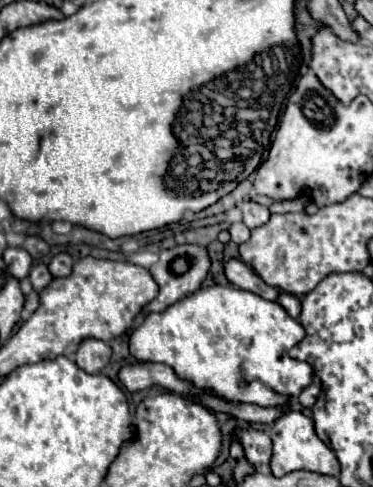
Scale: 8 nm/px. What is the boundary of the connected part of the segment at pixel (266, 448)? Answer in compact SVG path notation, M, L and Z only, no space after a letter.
M235 429L233 431L233 439L237 439L243 445L245 459L253 467L269 465L271 463L273 445L271 445L271 437L265 431L257 431L257 429Z

